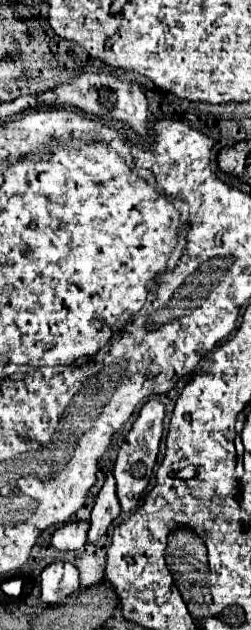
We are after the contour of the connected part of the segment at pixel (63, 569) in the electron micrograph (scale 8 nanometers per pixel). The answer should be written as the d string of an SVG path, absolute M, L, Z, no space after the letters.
M51 563L41 573L41 601L55 605L79 593L79 571L71 563Z

